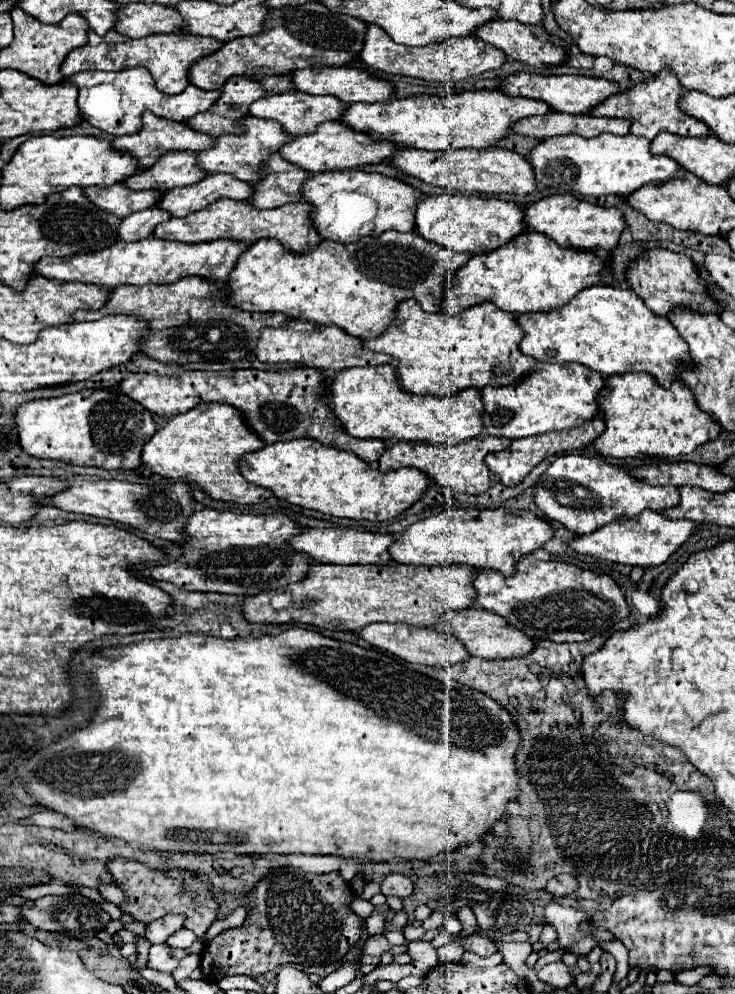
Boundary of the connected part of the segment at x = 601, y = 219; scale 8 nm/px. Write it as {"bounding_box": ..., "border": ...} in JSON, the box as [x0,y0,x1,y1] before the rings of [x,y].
{"bounding_box":[525,195,625,251],"border":[[[549,195],[541,201],[529,203],[525,209],[525,225],[531,231],[541,231],[543,235],[551,237],[561,247],[575,247],[575,249],[587,249],[587,251],[611,251],[623,233],[625,219],[621,211],[617,209],[605,209],[599,205],[593,205],[589,201],[577,199],[573,195]]]}

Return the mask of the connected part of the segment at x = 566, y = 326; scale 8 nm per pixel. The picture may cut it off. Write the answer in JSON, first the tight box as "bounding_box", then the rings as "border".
{"bounding_box":[517,285,691,387],"border":[[[593,285],[559,309],[521,313],[517,323],[523,329],[521,353],[549,363],[575,361],[599,371],[603,377],[643,371],[653,375],[661,387],[669,387],[675,379],[675,367],[679,363],[691,365],[687,343],[671,321],[647,309],[631,289]]]}

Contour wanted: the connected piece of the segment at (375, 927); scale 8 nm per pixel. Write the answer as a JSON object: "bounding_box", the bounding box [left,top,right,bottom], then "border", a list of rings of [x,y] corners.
{"bounding_box":[365,906,390,935],"border":[[[377,906],[375,909],[375,913],[369,917],[369,919],[365,919],[365,923],[367,923],[367,931],[369,931],[369,935],[377,935],[377,933],[383,933],[383,923],[385,923],[385,913],[387,913],[390,908]]]}

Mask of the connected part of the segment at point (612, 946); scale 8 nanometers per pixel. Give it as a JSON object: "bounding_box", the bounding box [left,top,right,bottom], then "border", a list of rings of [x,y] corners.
{"bounding_box":[601,941,628,963],"border":[[[605,941],[601,947],[607,949],[607,952],[614,956],[616,962],[623,961],[628,963],[628,951],[621,941]]]}

